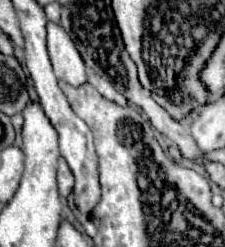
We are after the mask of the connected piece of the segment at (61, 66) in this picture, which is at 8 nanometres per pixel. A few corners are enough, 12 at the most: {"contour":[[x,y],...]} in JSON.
{"contour":[[47,23],[47,51],[59,79],[83,85],[87,71],[65,29]]}

